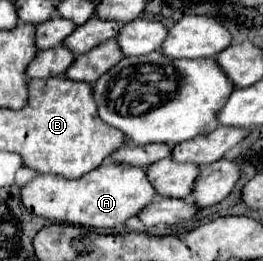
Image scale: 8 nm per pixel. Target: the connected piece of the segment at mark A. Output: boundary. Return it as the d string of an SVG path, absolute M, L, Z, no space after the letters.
M107 163L99 169L87 173L81 179L65 179L61 175L37 175L21 191L25 207L45 219L71 223L71 225L89 225L89 227L117 227L127 219L137 217L147 205L157 197L147 169L123 163Z

